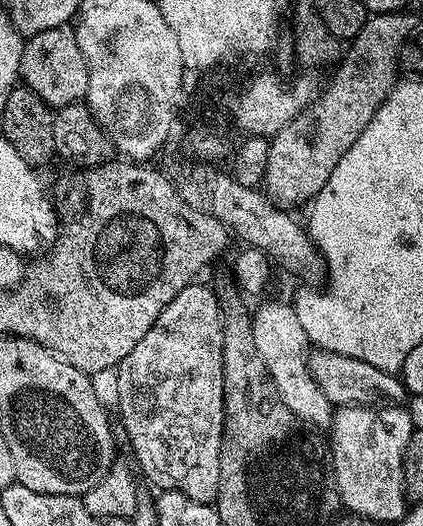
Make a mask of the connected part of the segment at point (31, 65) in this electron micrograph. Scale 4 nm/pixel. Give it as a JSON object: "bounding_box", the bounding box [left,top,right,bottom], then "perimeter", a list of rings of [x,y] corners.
{"bounding_box":[19,24,89,107],"perimeter":[[[70,24],[49,27],[37,35],[26,38],[19,75],[22,84],[33,90],[47,105],[58,107],[82,102],[89,87],[87,60],[77,43],[77,35]]]}

